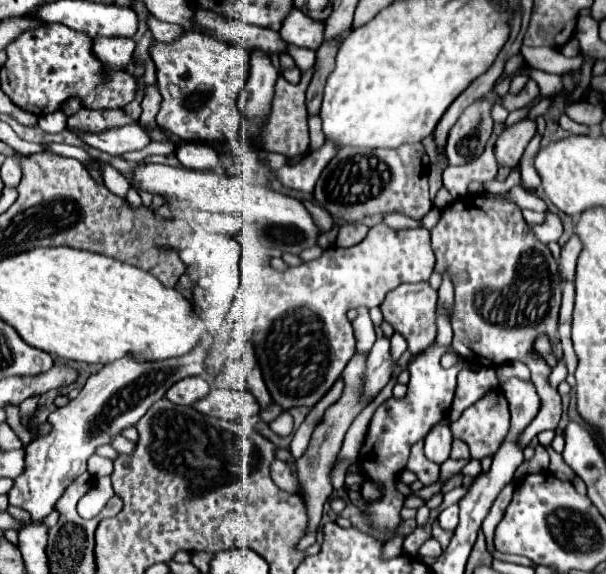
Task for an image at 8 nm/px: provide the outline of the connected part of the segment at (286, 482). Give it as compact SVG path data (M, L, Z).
M274 460L274 462L270 464L270 474L272 474L272 480L274 480L280 488L290 490L290 492L296 490L296 480L292 478L290 468L288 468L282 460Z

